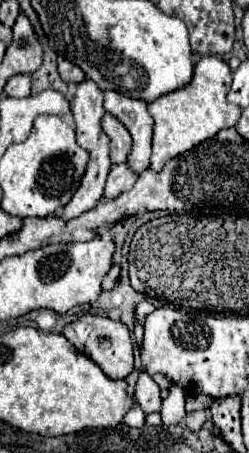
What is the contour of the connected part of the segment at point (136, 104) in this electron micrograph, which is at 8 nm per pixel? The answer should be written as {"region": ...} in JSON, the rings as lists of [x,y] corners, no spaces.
{"region":[[[105,91],[105,109],[117,117],[133,137],[133,151],[127,159],[129,167],[137,173],[149,167],[151,137],[153,137],[153,117],[147,111],[143,99],[131,99],[117,91]]]}

